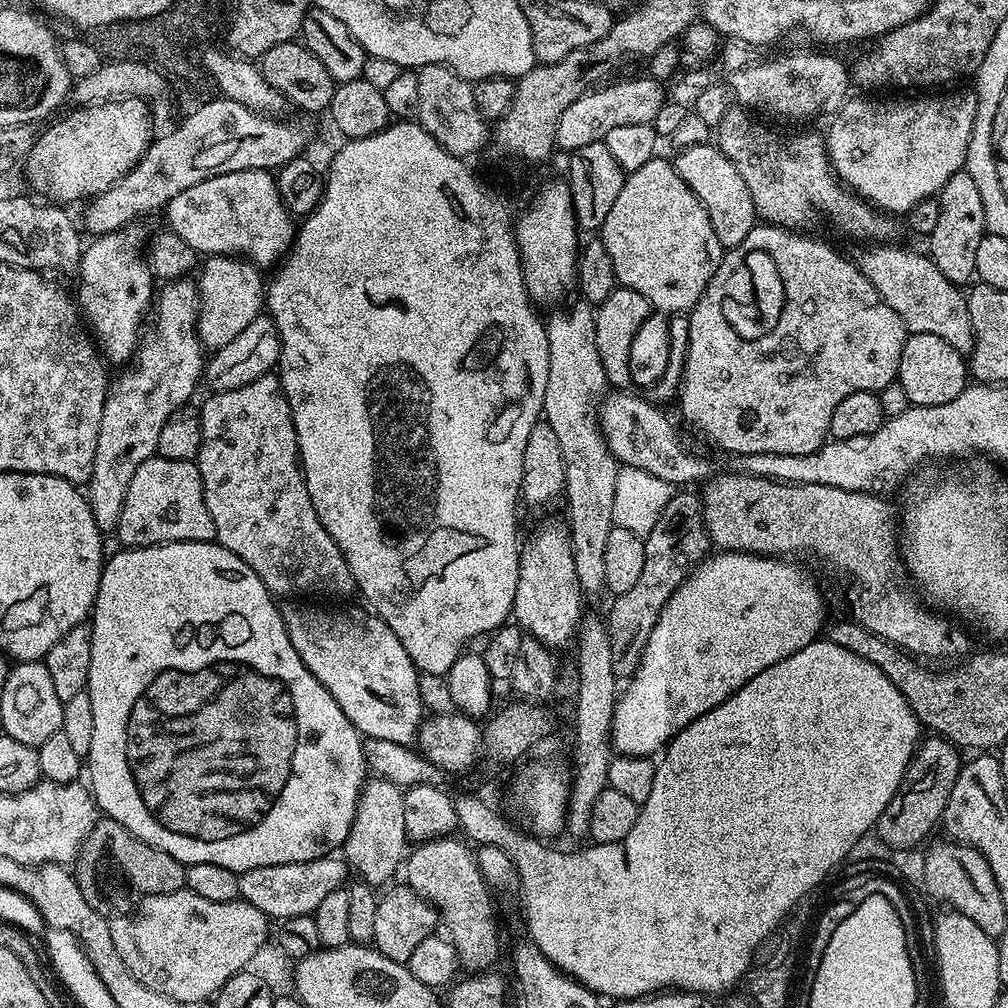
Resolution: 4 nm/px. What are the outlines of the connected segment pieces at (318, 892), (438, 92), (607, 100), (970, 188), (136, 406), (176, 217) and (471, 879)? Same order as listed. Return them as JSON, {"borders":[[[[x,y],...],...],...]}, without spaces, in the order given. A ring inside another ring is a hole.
{"borders":[[[[338,856],[308,859],[306,862],[278,863],[274,866],[255,867],[239,875],[239,897],[269,916],[272,920],[312,915],[328,894],[346,881],[350,868]]],[[[443,64],[422,66],[416,72],[418,78],[418,123],[429,132],[450,154],[469,158],[490,140],[490,124],[478,114],[474,106],[472,84],[451,72]]],[[[643,74],[637,80],[620,80],[617,84],[605,83],[603,86],[593,87],[578,102],[562,113],[556,131],[557,149],[571,154],[578,150],[578,146],[590,146],[590,142],[604,140],[610,130],[617,126],[634,126],[635,124],[651,124],[654,114],[665,104],[665,85],[658,79],[653,79],[648,74]],[[605,87],[605,88],[604,88]]],[[[961,170],[948,179],[946,186],[942,186],[938,199],[940,202],[938,222],[926,238],[926,244],[928,244],[926,252],[950,283],[964,286],[973,279],[978,242],[982,242],[982,238],[986,235],[984,230],[986,214],[982,211],[982,198],[978,195],[977,186],[970,179],[970,174]]],[[[188,278],[173,280],[165,283],[161,292],[159,289],[150,323],[136,349],[134,363],[124,370],[129,372],[122,373],[117,380],[115,377],[108,389],[102,426],[98,430],[98,450],[94,454],[92,476],[86,485],[88,504],[101,534],[115,533],[119,529],[126,490],[134,478],[134,470],[156,455],[158,433],[162,426],[166,426],[166,418],[170,418],[177,408],[185,407],[196,392],[196,383],[201,383],[206,352],[200,343],[200,335],[196,333],[200,290],[190,281]]],[[[247,168],[230,174],[218,174],[214,178],[206,178],[206,182],[198,182],[198,186],[190,186],[190,190],[182,190],[182,194],[178,194],[167,204],[167,212],[167,227],[177,232],[186,242],[186,246],[190,246],[198,254],[239,256],[251,260],[257,266],[279,265],[288,255],[297,230],[294,217],[286,210],[276,189],[276,177],[266,168],[258,170]]],[[[447,834],[417,843],[413,847],[416,849],[413,852],[411,849],[406,856],[406,883],[436,907],[443,931],[451,940],[461,965],[476,974],[493,967],[500,952],[500,932],[496,929],[496,912],[492,909],[494,896],[478,870],[473,849],[455,838]]]]}

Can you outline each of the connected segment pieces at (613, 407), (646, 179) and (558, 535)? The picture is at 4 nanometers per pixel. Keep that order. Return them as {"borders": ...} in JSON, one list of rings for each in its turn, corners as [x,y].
{"borders":[[[[612,390],[599,401],[600,433],[614,454],[617,465],[638,467],[673,486],[696,486],[692,484],[699,485],[717,475],[715,462],[704,456],[695,456],[690,449],[684,448],[667,414],[655,408],[660,406],[649,400],[635,396],[632,390]]],[[[653,158],[646,162],[646,166],[638,166],[638,170],[625,175],[622,190],[618,190],[618,198],[614,206],[610,206],[610,214],[606,214],[606,222],[600,228],[598,240],[606,246],[606,254],[610,254],[614,262],[614,274],[619,287],[642,294],[642,298],[646,298],[648,305],[655,311],[657,308],[660,312],[687,314],[692,311],[698,298],[702,298],[726,249],[719,244],[702,202],[678,175],[674,164],[660,159]]],[[[563,519],[548,520],[520,550],[518,586],[512,603],[515,623],[546,647],[559,650],[575,641],[584,603],[586,597],[580,591],[578,570],[574,566],[572,533]]]]}

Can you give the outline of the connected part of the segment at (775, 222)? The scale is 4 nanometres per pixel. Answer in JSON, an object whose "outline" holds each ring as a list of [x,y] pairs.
{"outline":[[[739,106],[729,108],[718,129],[718,147],[742,176],[753,198],[756,215],[765,225],[804,230],[807,224],[825,216],[838,231],[856,240],[888,242],[895,237],[892,235],[896,232],[896,224],[891,215],[873,208],[867,200],[860,199],[840,183],[832,170],[823,135],[800,132],[797,136],[783,136],[751,118],[756,119]]]}

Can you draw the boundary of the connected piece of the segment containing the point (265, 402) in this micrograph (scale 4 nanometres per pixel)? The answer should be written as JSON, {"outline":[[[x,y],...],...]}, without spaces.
{"outline":[[[269,374],[254,378],[238,390],[212,392],[198,415],[202,426],[202,446],[195,465],[202,478],[206,510],[214,518],[215,543],[230,554],[238,554],[272,593],[273,597],[312,598],[308,596],[348,596],[357,591],[342,550],[322,526],[306,490],[304,469],[300,467],[300,447],[292,421],[288,399],[280,385],[279,375]]]}

